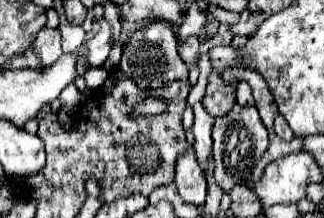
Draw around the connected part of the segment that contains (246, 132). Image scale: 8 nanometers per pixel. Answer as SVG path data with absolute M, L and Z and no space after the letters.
M234 102L234 106L224 116L216 118L212 136L214 136L214 162L216 162L214 178L218 186L224 192L230 192L236 184L248 184L252 168L268 148L268 132L258 116L256 106L252 104L240 106L238 102Z

